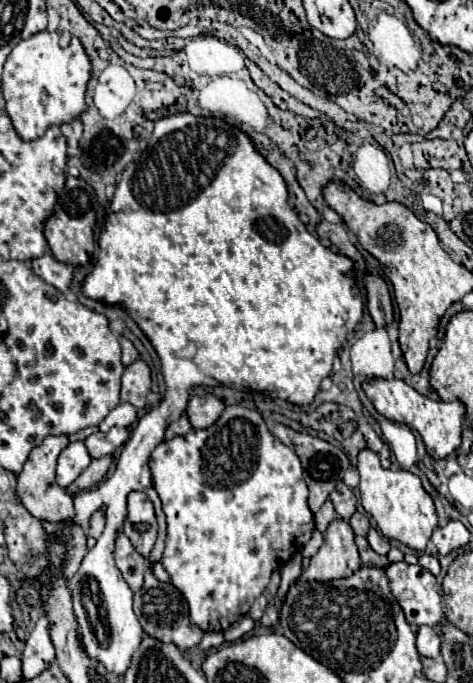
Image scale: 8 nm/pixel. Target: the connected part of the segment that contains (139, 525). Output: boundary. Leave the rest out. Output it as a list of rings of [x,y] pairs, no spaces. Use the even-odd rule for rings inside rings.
[[[134,491],[128,497],[128,519],[124,523],[124,535],[132,541],[132,545],[138,549],[140,555],[148,557],[154,541],[156,541],[156,515],[152,501],[146,497],[146,493]]]

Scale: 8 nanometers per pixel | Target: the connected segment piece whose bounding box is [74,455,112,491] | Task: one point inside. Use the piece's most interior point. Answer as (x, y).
(98, 468)

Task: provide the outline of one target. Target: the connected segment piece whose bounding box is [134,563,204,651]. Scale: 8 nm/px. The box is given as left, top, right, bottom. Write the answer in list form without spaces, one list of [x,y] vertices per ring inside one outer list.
[[[160,563],[154,565],[154,573],[152,573],[152,569],[146,569],[144,585],[142,585],[142,589],[138,593],[134,593],[134,613],[136,613],[142,629],[150,637],[160,639],[164,643],[174,643],[180,651],[192,649],[194,645],[198,645],[202,641],[204,631],[190,623],[190,619],[188,619],[188,603],[182,597],[182,593],[172,583],[160,583],[158,575],[168,579],[168,573]]]

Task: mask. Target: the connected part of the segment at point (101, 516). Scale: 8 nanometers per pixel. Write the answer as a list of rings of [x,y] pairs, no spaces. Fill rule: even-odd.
[[[102,507],[96,511],[96,515],[91,517],[90,526],[87,530],[87,535],[98,539],[105,527],[105,511],[106,508]]]

